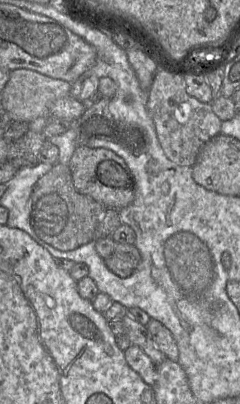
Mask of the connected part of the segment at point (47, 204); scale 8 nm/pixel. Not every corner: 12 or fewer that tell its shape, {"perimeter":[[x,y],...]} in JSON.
{"perimeter":[[60,162],[38,179],[31,227],[60,251],[94,240],[105,207]]}

